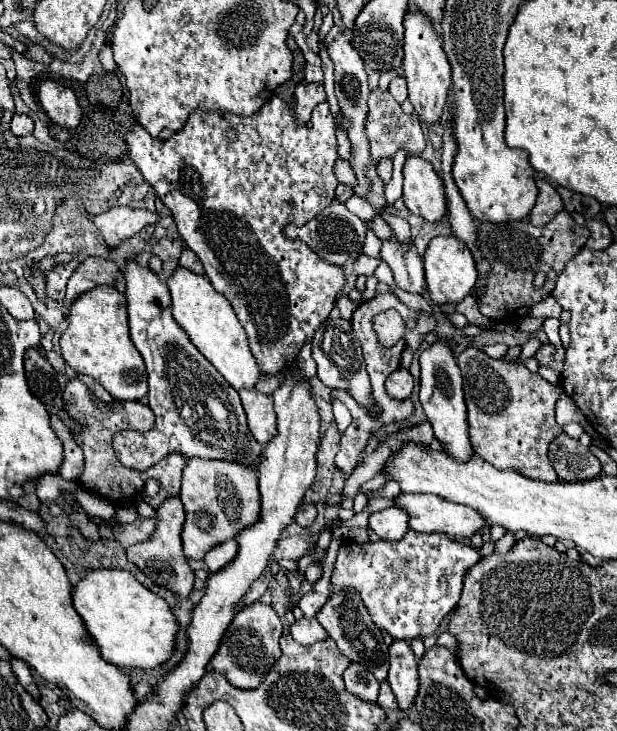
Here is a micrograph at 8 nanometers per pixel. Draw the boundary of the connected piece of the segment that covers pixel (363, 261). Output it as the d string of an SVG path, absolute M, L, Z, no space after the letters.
M362 254L362 256L358 256L358 260L354 262L354 272L356 272L358 276L372 276L374 270L378 268L378 264L380 264L380 260Z

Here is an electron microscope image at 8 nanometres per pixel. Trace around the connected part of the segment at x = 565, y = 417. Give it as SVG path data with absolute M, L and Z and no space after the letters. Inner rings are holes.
M564 392L560 394L560 398L556 402L556 422L560 426L564 426L568 422L578 422L578 424L586 422L586 416L580 412L576 402L568 394L564 394Z

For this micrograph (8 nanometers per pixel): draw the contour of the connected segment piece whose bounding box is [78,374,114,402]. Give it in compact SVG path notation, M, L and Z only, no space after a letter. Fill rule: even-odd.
M80 374L78 378L92 390L92 394L96 394L98 398L102 398L104 402L112 402L112 400L114 400L114 398L112 398L112 396L110 396L110 394L108 394L108 392L94 380L94 378L90 378L90 376L82 376L82 374Z

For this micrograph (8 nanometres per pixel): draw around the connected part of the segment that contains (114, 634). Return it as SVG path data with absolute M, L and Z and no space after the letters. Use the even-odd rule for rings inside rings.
M90 570L78 586L74 586L72 592L74 608L86 622L86 630L98 644L98 650L102 658L106 658L110 664L116 664L120 668L156 668L170 660L174 646L176 646L176 634L178 634L178 620L168 606L164 598L144 588L128 570Z

